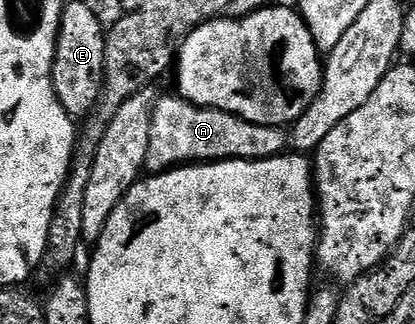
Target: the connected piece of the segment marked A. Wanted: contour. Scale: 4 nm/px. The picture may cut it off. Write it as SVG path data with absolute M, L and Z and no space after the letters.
M178 93L160 94L155 100L155 108L151 110L149 153L145 167L148 172L158 173L192 163L218 163L220 159L271 159L274 155L284 154L288 147L288 132L283 127L260 127L259 124L228 111L199 107Z

